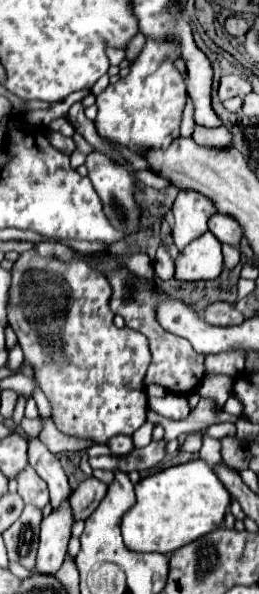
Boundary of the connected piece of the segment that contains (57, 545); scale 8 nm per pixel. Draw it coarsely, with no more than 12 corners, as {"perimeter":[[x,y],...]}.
{"perimeter":[[70,497],[42,519],[38,573],[58,571],[74,513]]}

